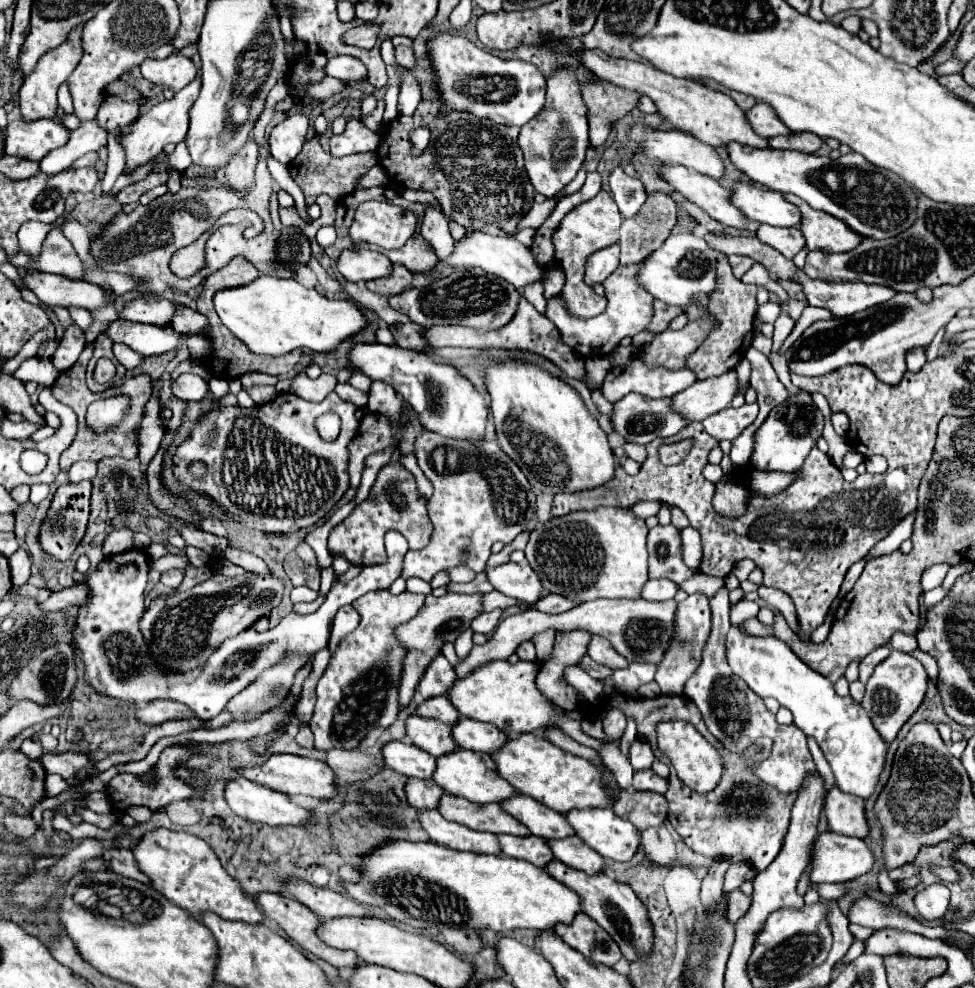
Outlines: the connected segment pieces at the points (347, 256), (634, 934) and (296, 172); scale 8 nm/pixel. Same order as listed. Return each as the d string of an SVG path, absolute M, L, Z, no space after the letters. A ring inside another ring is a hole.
M354 246L344 250L336 266L342 272L342 276L350 282L366 282L374 278L386 278L392 274L392 262L382 252L370 248Z
M550 860L544 866L544 872L548 872L552 878L560 880L564 886L568 886L570 890L574 890L580 896L582 912L588 914L604 930L610 932L610 936L618 942L618 946L620 946L620 950L622 950L622 954L628 962L638 960L638 956L648 954L652 950L652 928L650 928L650 920L646 916L646 908L636 898L634 890L628 884L612 880L604 872L590 876L582 870L576 870L576 868L570 868L570 866L562 864L560 860Z
M314 136L308 140L302 148L302 152L288 164L292 180L302 188L306 196L306 204L314 204L320 194L328 194L334 200L340 200L342 196L354 192L358 180L376 164L376 154L356 154L356 156L344 156L336 160L332 154L326 154L320 146L320 136Z

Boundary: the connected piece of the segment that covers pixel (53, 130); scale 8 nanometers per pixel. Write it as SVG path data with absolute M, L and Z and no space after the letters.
M20 118L6 126L4 154L40 162L46 156L46 152L50 152L52 148L60 148L66 140L68 140L68 130L56 118L42 118L42 120L32 120L32 122L26 122Z

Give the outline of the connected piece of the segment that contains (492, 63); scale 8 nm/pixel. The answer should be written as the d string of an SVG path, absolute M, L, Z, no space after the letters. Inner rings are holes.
M436 32L436 36L428 40L428 58L438 80L438 96L444 102L440 116L460 110L496 124L524 126L544 106L546 78L536 66L524 60L502 60L472 44L462 32Z

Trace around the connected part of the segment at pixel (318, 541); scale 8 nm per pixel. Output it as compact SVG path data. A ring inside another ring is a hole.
M350 502L344 504L344 506L338 508L322 526L314 528L312 532L308 532L308 536L302 540L302 542L306 542L306 544L316 552L316 556L318 556L318 560L322 560L324 568L326 568L326 566L332 566L332 556L330 556L330 550L328 550L328 534L330 534L332 528L334 528L338 522L342 522L352 510L354 510L354 504L350 504Z

